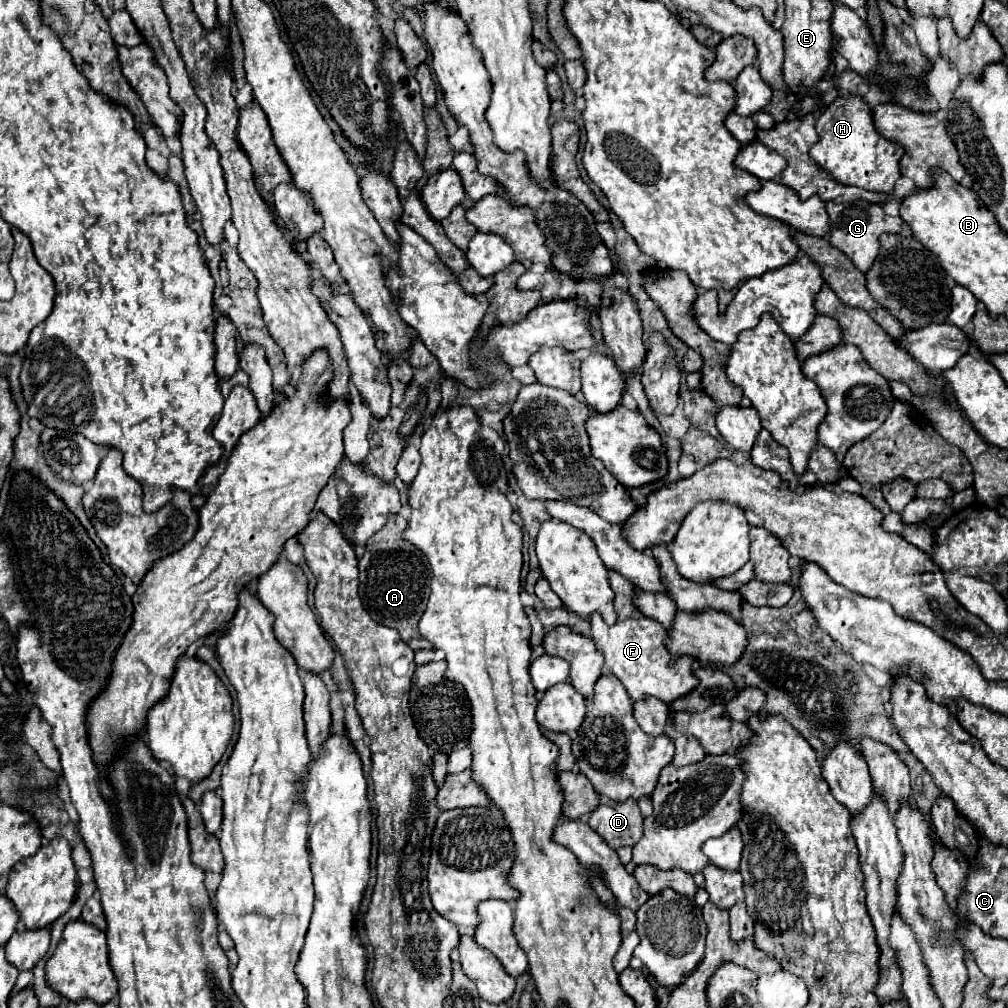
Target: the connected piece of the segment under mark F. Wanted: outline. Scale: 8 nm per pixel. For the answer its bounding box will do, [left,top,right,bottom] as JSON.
[590,570,698,704]

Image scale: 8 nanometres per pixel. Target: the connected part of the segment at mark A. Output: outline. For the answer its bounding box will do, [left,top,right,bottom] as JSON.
[358,516,432,650]

